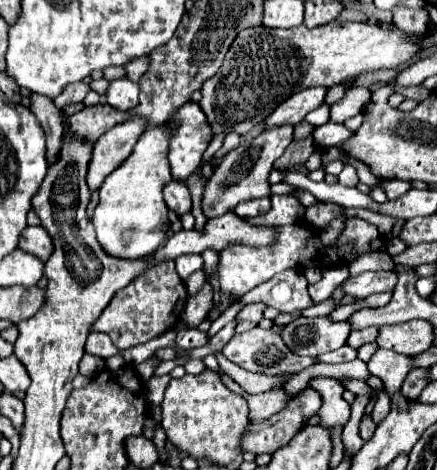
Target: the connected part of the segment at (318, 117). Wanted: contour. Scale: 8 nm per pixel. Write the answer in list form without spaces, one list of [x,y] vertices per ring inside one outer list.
[[[323,103],[323,105],[321,105],[321,107],[317,107],[315,111],[307,113],[305,121],[307,121],[309,125],[313,125],[313,127],[319,127],[319,125],[327,123],[327,121],[329,121],[329,105],[327,105],[327,103]]]

